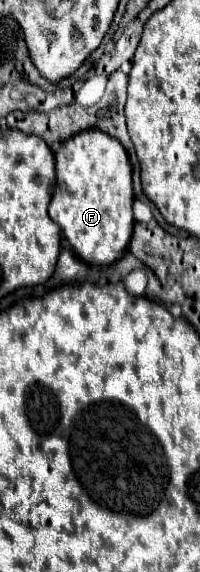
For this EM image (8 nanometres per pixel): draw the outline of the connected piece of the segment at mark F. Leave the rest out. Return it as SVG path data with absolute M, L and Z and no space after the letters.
M83 130L55 152L55 192L49 216L59 224L75 254L87 264L109 266L127 250L133 222L131 164L119 140L101 130Z

